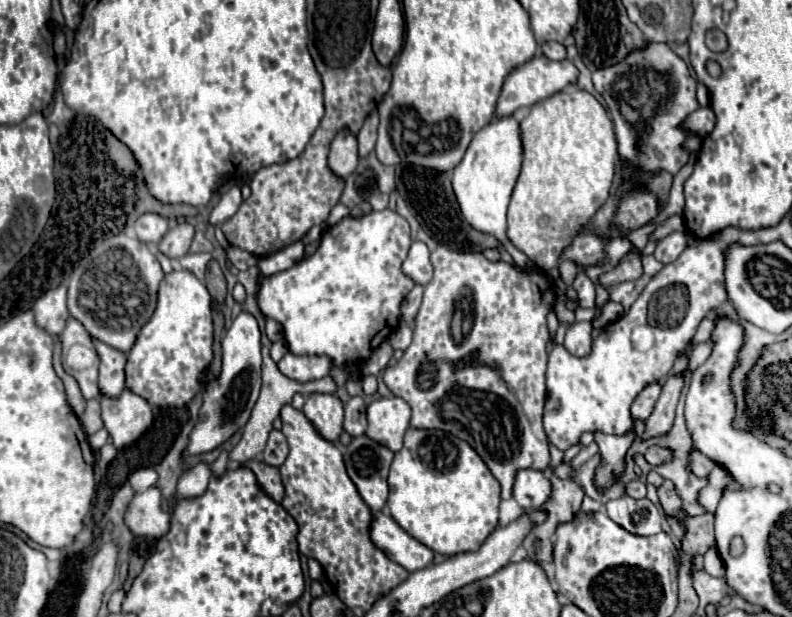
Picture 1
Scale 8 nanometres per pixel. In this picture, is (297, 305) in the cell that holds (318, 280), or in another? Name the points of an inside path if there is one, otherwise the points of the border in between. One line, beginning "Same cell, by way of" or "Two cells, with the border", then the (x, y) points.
Same cell, by way of (310, 292)

